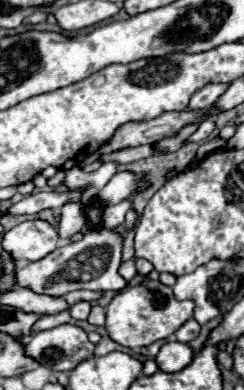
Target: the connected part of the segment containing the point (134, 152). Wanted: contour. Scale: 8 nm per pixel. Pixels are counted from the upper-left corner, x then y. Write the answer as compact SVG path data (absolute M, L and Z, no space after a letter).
M150 144L146 146L134 146L134 148L122 148L118 152L112 154L104 154L100 158L100 162L118 162L118 164L130 164L130 162L138 162L142 158L148 158L154 152L154 148Z

